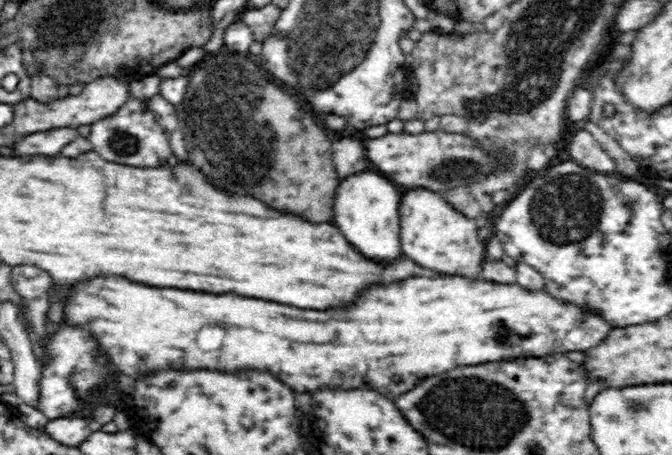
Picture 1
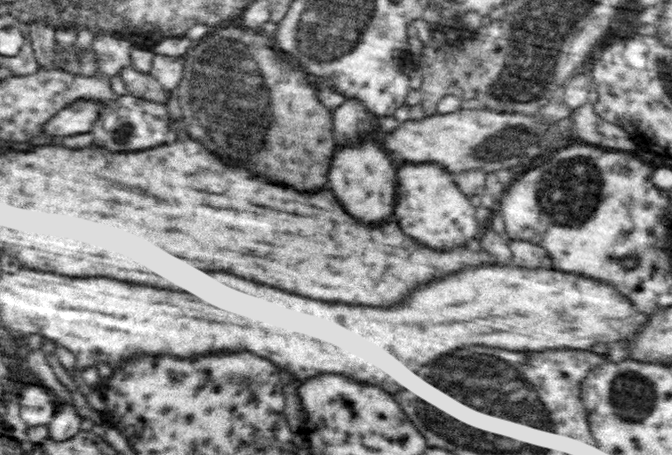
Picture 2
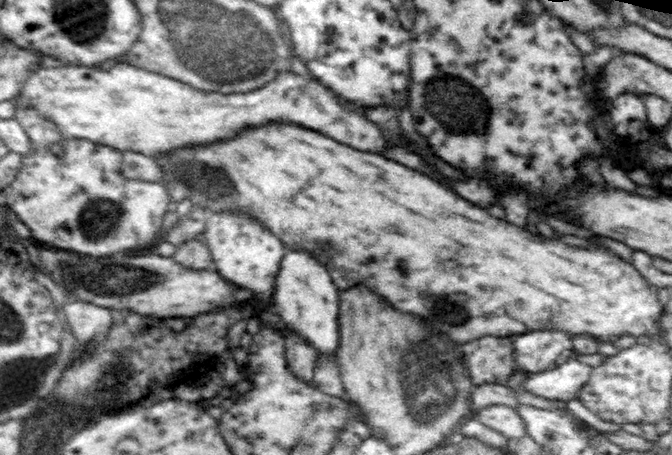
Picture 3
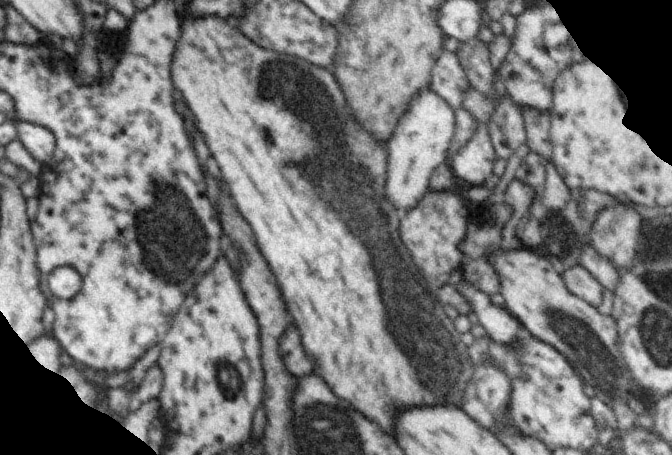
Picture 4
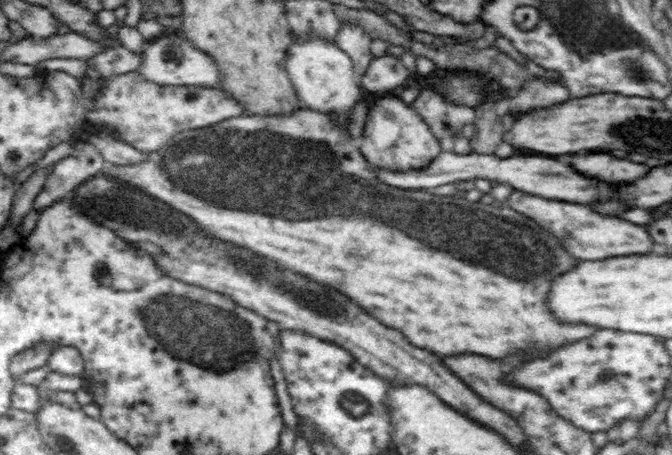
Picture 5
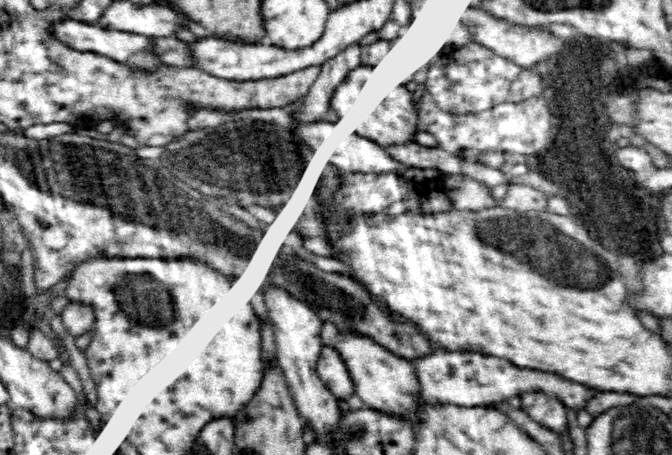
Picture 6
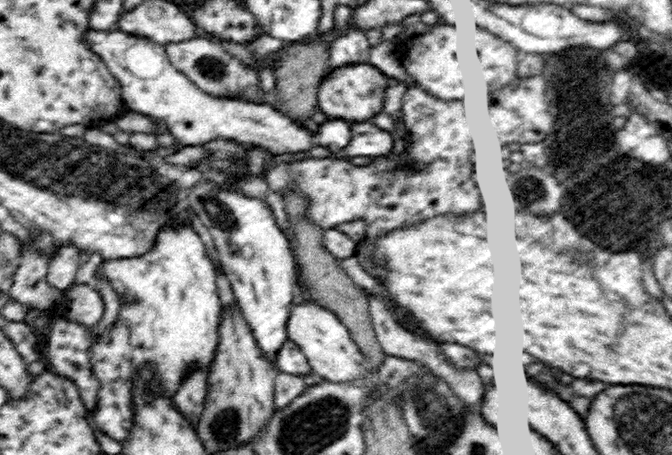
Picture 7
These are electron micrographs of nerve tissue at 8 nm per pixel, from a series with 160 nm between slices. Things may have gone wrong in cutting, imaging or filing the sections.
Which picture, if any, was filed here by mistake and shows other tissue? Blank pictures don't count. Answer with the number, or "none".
none

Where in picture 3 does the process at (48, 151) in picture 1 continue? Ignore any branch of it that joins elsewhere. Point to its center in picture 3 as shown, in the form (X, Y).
(562, 383)

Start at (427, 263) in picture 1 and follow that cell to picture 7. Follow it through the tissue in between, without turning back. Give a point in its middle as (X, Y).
(357, 93)

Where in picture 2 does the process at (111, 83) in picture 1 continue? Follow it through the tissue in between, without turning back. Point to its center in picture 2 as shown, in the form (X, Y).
(19, 108)

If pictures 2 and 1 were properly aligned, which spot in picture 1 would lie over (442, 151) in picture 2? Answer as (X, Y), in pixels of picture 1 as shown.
(439, 158)

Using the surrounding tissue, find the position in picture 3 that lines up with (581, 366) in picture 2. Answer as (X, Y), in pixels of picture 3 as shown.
(120, 46)

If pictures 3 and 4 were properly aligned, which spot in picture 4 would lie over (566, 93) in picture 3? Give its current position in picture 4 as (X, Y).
(71, 202)

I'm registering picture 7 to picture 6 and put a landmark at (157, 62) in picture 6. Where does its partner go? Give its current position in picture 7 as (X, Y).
(155, 67)

